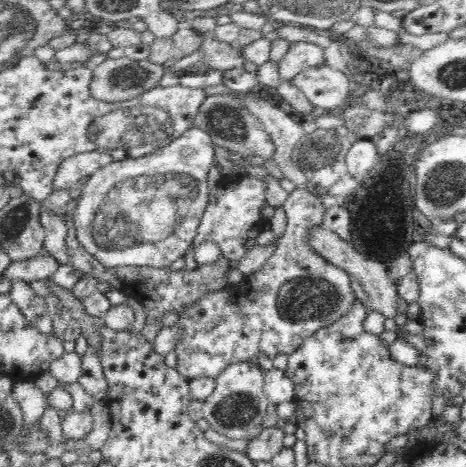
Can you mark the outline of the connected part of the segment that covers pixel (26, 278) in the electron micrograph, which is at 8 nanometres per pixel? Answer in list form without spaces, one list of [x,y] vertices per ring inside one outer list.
[[[46,251],[40,252],[28,260],[14,260],[6,270],[5,276],[10,282],[23,281],[24,283],[34,280],[46,280],[53,276],[57,271],[58,264],[54,259],[48,257]]]

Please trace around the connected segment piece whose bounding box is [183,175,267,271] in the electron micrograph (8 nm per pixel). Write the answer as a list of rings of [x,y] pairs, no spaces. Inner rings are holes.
[[[223,176],[217,184],[209,188],[209,201],[201,214],[196,236],[184,254],[184,271],[194,271],[199,264],[194,257],[195,248],[206,241],[217,244],[222,251],[222,259],[228,262],[239,262],[256,245],[257,237],[263,232],[267,222],[260,209],[265,200],[265,186],[255,176]]]

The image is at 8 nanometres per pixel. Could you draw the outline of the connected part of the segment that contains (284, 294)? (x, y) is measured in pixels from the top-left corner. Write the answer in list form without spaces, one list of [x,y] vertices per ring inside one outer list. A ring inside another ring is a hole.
[[[297,186],[284,201],[288,217],[286,233],[269,260],[258,271],[244,276],[236,286],[212,293],[179,314],[177,325],[182,327],[182,340],[173,352],[178,357],[177,370],[183,378],[192,380],[206,376],[215,379],[232,362],[255,362],[258,354],[270,359],[281,353],[290,354],[304,339],[340,320],[353,308],[358,300],[352,292],[349,273],[326,262],[308,245],[308,232],[322,224],[326,202],[327,198],[316,189]]]

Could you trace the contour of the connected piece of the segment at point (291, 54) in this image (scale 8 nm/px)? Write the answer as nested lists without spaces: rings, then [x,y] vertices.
[[[292,42],[279,62],[280,76],[291,80],[306,68],[324,66],[324,58],[322,46],[310,42]]]

